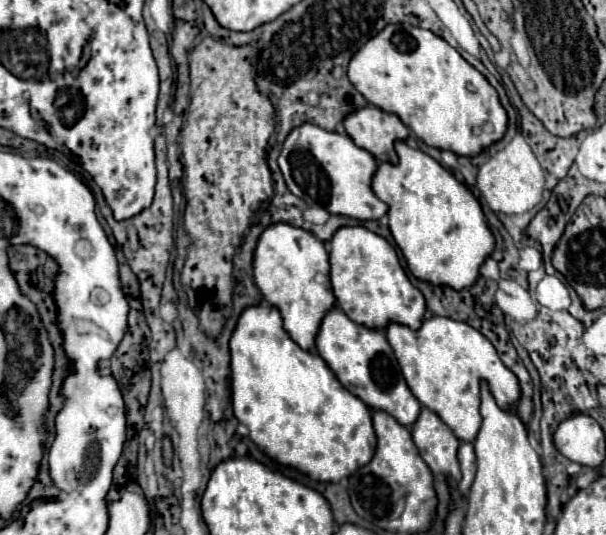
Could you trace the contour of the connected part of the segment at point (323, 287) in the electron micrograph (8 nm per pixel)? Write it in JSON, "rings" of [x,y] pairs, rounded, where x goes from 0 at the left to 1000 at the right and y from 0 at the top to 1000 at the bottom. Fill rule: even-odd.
{"rings":[[[452,415],[426,445],[416,505],[436,561],[462,579],[469,617],[495,650],[515,654],[535,587],[554,568],[535,452],[528,452],[508,430],[475,422],[475,415]]]}

